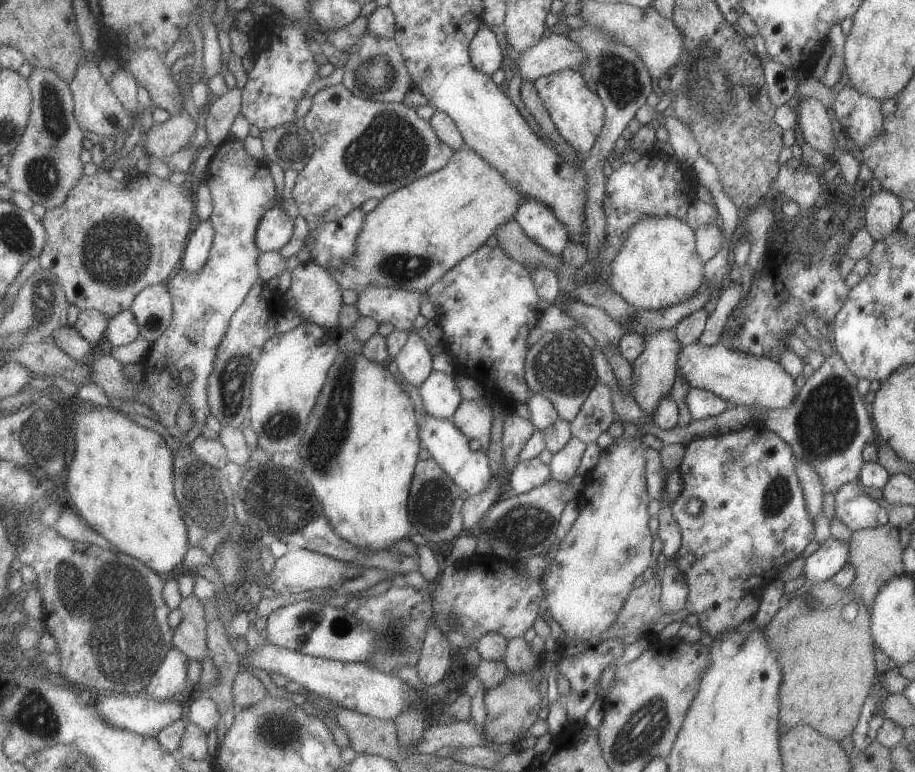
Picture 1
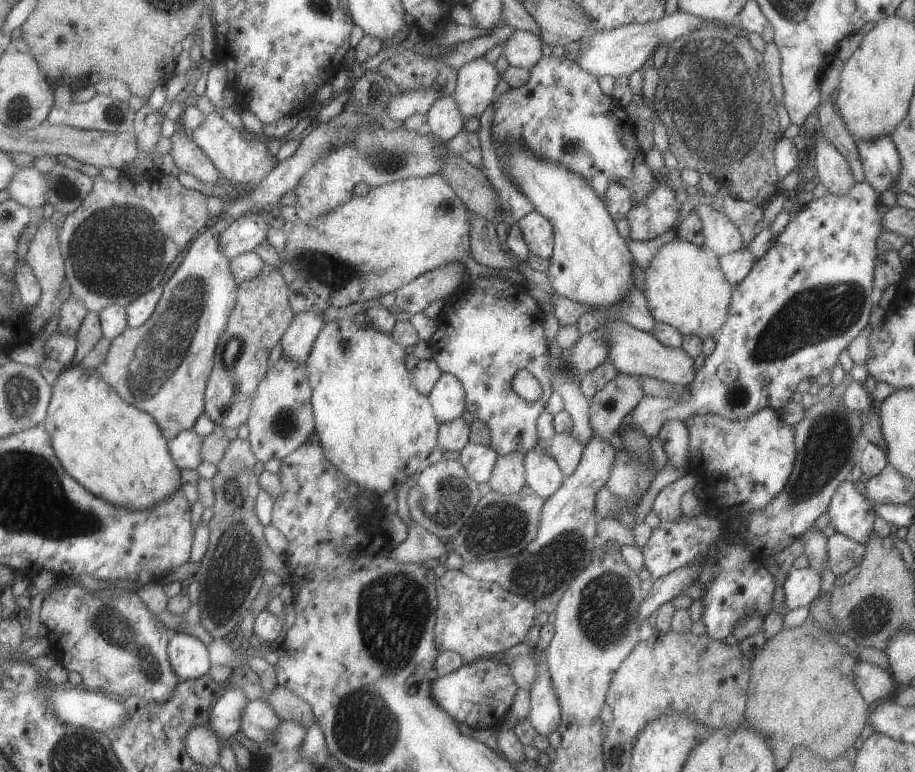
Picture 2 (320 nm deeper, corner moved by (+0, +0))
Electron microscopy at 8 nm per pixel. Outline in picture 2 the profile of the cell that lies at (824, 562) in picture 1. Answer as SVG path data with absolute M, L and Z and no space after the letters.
M811 568L793 569L782 584L785 612L798 606L807 606L819 594L819 575Z

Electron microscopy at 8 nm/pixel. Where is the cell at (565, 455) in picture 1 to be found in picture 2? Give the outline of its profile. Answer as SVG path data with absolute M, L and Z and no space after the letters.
M617 373L603 388L600 388L589 399L589 424L593 436L608 439L617 431L621 419L644 397L638 376Z

